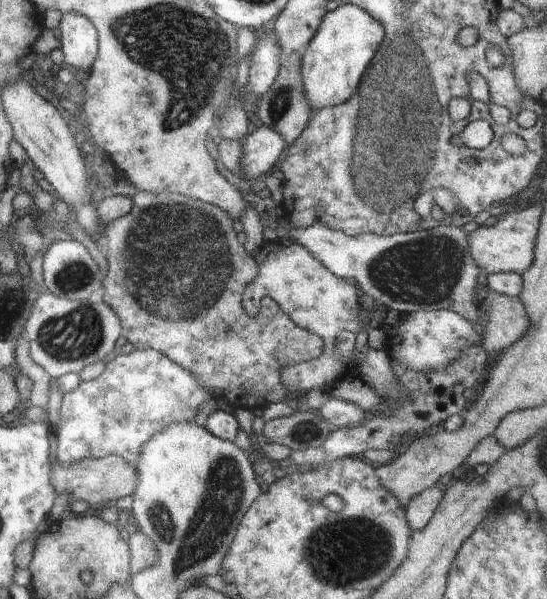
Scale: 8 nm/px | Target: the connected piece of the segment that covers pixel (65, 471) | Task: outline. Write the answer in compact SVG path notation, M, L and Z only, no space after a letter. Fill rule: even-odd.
M109 454L102 458L85 458L72 463L72 466L58 465L52 471L53 485L56 492L63 494L65 491L72 501L83 500L90 505L112 505L121 497L132 495L136 486L136 467L125 461L121 456Z

